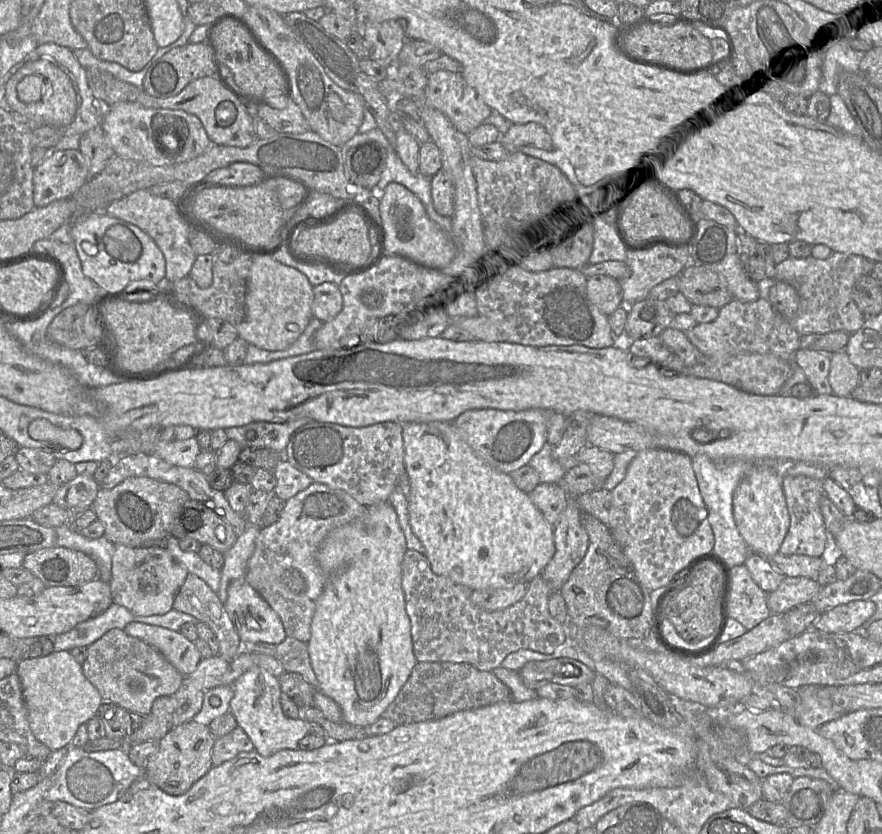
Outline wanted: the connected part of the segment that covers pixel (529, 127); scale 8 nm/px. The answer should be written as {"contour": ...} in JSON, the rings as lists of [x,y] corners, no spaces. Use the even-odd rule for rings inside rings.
{"contour":[[[539,123],[511,124],[509,130],[501,136],[502,143],[509,152],[518,151],[522,146],[534,146],[543,150],[555,149],[552,138]]]}

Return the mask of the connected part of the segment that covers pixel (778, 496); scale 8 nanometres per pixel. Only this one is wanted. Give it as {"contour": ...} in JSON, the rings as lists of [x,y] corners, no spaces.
{"contour":[[[766,467],[750,471],[733,493],[733,517],[751,553],[767,559],[777,554],[790,524],[781,478]]]}

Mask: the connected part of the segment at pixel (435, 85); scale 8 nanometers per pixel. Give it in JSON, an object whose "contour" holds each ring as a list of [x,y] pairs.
{"contour":[[[439,70],[428,76],[424,102],[442,112],[465,135],[484,123],[491,108],[461,73]]]}

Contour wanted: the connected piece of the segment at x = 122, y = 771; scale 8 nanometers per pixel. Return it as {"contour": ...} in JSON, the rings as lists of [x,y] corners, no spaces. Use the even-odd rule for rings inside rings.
{"contour":[[[71,747],[60,767],[50,776],[52,786],[46,793],[45,799],[94,811],[118,801],[142,774],[143,770],[131,762],[124,749],[86,752],[82,748]]]}

